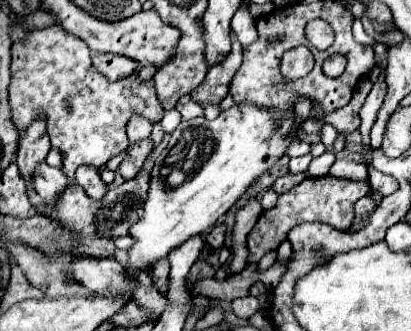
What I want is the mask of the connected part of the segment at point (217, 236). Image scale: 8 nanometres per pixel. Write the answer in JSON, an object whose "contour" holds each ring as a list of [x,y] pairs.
{"contour":[[[224,223],[217,225],[206,237],[207,245],[213,250],[218,250],[223,246],[225,234],[226,234],[226,225]]]}

